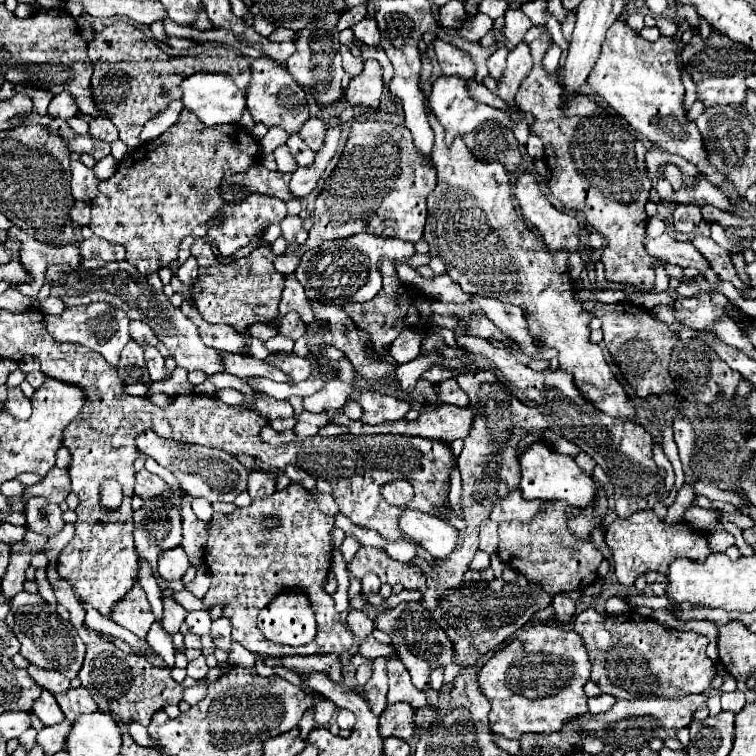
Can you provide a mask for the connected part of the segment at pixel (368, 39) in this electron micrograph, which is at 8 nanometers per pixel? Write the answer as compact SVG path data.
M363 18L361 22L357 22L353 26L353 34L357 40L369 44L369 46L377 46L379 40L381 40L381 34L379 34L379 28L377 28L377 22L371 20L371 18Z

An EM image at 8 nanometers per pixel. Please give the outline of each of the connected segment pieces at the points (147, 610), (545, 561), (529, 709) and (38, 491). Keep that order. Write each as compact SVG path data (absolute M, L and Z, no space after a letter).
M135 584L131 588L131 592L125 596L125 600L121 600L121 604L117 604L113 608L113 622L117 622L119 626L131 630L133 634L145 638L151 624L155 622L153 618L153 612L151 612L151 606L147 602L147 596L145 596L145 590Z
M549 502L547 510L529 522L501 522L499 524L499 554L505 564L527 576L529 582L537 582L541 589L554 596L567 590L583 590L597 580L597 568L603 560L601 552L589 540L575 538L567 528L567 516L577 508L569 508L561 502Z
M535 624L517 634L503 650L495 652L479 670L479 688L491 702L491 730L517 740L523 732L551 734L573 716L587 712L583 692L591 674L591 662L581 636L575 630Z
M55 466L47 476L41 478L41 482L33 486L25 486L23 504L27 504L29 496L43 496L45 500L49 500L49 504L61 504L69 492L71 492L71 482L67 470Z

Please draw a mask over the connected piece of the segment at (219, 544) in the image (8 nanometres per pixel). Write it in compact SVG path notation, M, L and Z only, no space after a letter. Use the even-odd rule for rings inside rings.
M289 484L285 490L275 492L273 496L267 496L265 500L253 500L247 508L237 508L233 514L217 514L209 522L209 540L205 548L205 562L207 568L211 570L211 587L203 598L205 610L209 610L215 604L223 604L223 616L229 618L233 632L231 638L245 646L253 654L269 654L269 656L285 656L285 654L341 654L351 648L353 644L353 634L345 628L341 622L339 612L335 610L333 598L325 592L325 580L331 568L331 546L329 546L329 536L333 528L333 518L319 512L317 506L309 500L307 490L301 488L299 484ZM265 520L275 520L275 528L265 528ZM285 588L297 588L305 592L311 600L312 608L315 608L317 616L317 636L311 644L305 646L289 646L283 644L273 644L261 636L257 628L257 614L259 610L271 602L281 590Z

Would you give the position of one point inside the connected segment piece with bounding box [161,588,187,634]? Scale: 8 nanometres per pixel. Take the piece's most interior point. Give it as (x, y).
(174, 614)

